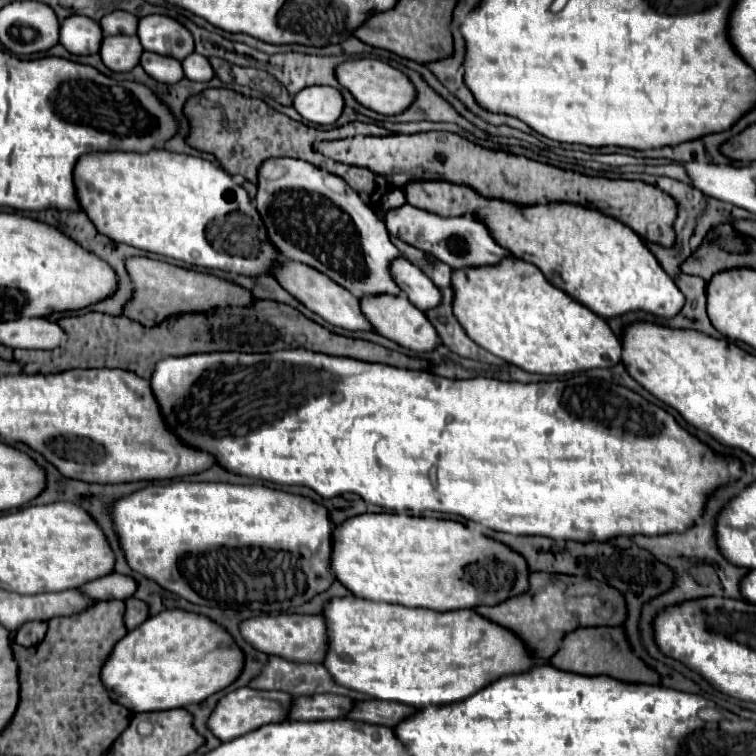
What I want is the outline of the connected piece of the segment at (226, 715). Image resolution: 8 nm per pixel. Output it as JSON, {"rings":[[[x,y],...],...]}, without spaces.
{"rings":[[[241,687],[229,695],[225,695],[215,711],[211,713],[209,719],[209,729],[221,739],[221,741],[231,741],[237,739],[241,735],[251,733],[253,729],[259,729],[263,725],[269,723],[281,723],[285,719],[289,719],[289,711],[291,711],[291,695],[285,691],[257,691],[251,687]]]}

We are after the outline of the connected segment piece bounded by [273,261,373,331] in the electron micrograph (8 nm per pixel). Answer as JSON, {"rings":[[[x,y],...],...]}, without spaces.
{"rings":[[[281,261],[279,267],[275,267],[275,269],[277,271],[273,271],[273,277],[279,281],[279,285],[285,291],[289,291],[295,299],[299,299],[309,311],[321,315],[325,321],[329,321],[333,325],[339,325],[343,329],[373,331],[373,327],[363,319],[363,315],[359,311],[359,299],[353,297],[349,291],[345,291],[345,287],[341,289],[337,283],[327,279],[327,275],[321,275],[313,267],[307,267],[303,263],[295,263],[295,261]]]}

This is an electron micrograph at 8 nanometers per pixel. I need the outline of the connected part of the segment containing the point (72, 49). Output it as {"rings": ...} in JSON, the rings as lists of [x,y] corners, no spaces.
{"rings":[[[71,15],[61,25],[61,45],[73,55],[99,53],[103,41],[103,29],[97,21],[85,15]]]}

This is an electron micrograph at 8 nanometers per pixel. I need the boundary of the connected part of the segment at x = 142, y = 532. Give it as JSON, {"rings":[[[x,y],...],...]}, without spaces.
{"rings":[[[173,481],[169,485],[149,485],[129,497],[123,497],[113,503],[113,519],[115,527],[121,539],[121,547],[125,551],[125,557],[131,565],[131,569],[139,571],[141,575],[157,581],[163,589],[181,595],[183,599],[195,603],[195,605],[207,605],[207,607],[221,607],[221,609],[237,609],[243,607],[263,611],[263,613],[283,613],[291,607],[299,607],[307,601],[311,601],[315,595],[327,591],[335,577],[331,571],[331,559],[333,557],[333,521],[329,517],[329,511],[315,503],[313,499],[307,499],[303,495],[291,495],[285,491],[271,489],[265,485],[229,485],[229,483],[189,483],[189,481]]]}

